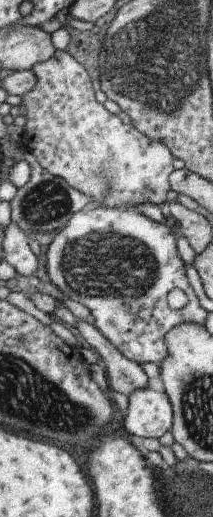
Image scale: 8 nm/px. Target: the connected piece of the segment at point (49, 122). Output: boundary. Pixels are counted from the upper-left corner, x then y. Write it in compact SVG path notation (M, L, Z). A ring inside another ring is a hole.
M57 50L52 58L35 64L32 70L35 72L35 89L20 96L21 105L26 109L25 143L49 173L65 179L88 196L92 200L89 205L101 208L136 210L137 205L144 203L160 206L167 202L169 176L174 172L173 153L165 144L151 140L135 125L127 125L99 103L95 97L99 87L93 86L87 68L74 55L67 50Z

